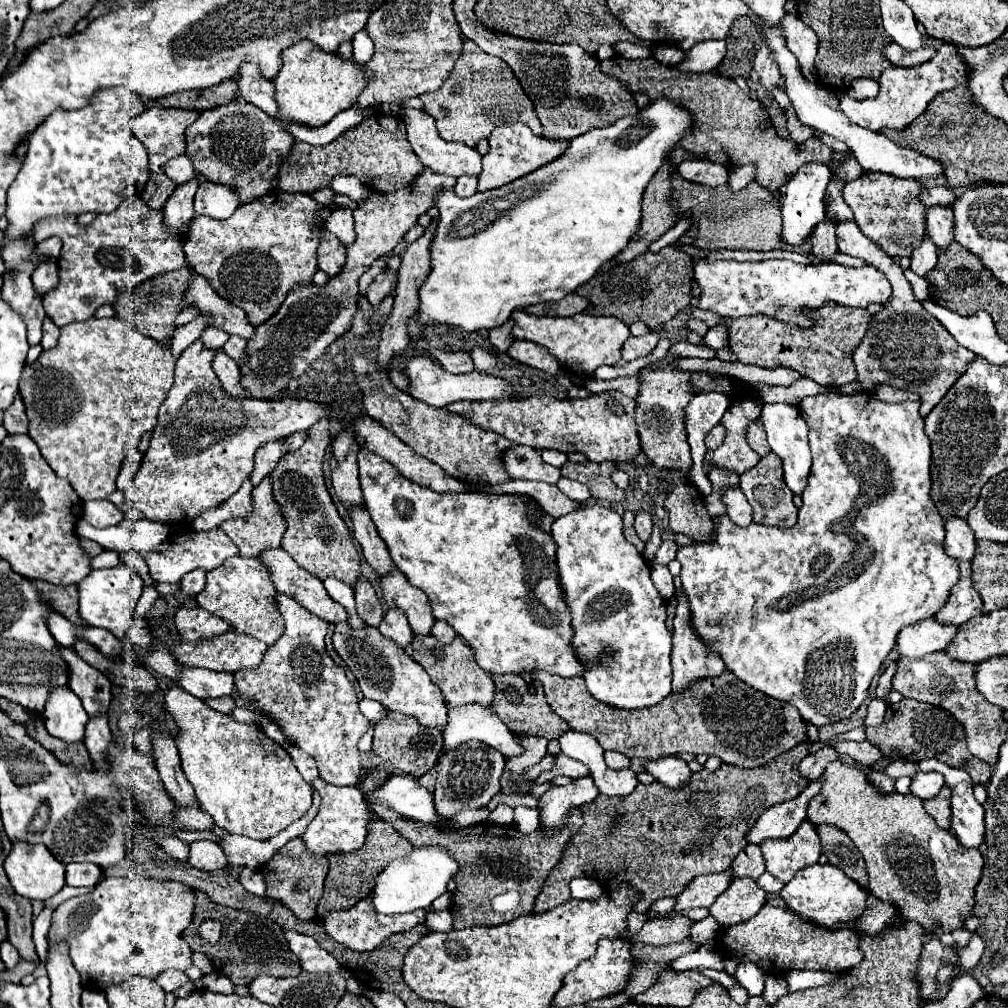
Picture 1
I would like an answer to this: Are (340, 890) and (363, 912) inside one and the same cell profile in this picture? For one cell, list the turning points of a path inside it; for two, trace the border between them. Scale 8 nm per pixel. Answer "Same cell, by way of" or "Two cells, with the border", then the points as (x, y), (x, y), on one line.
Two cells, with the border (322, 919), (322, 917), (325, 917), (329, 912), (351, 909), (353, 908), (353, 906), (357, 905), (357, 902), (360, 902), (361, 900), (370, 897)

